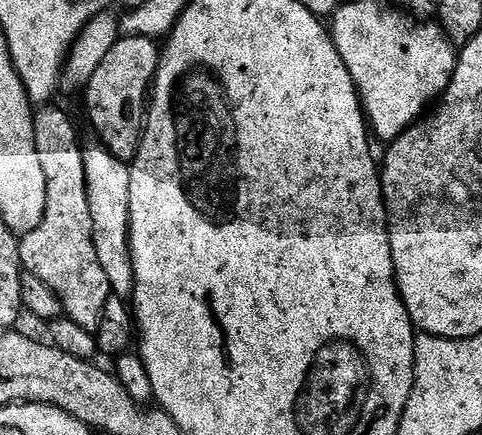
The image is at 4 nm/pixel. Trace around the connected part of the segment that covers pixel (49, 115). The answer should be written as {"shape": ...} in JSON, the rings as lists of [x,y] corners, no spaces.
{"shape":[[[52,107],[37,108],[32,118],[34,147],[38,147],[38,163],[42,163],[46,175],[46,211],[42,223],[19,238],[20,264],[23,272],[38,275],[38,279],[58,295],[64,308],[63,316],[74,319],[78,327],[86,327],[86,331],[95,333],[98,323],[102,323],[102,307],[106,307],[106,299],[112,296],[112,288],[106,279],[106,271],[102,271],[102,263],[98,263],[98,251],[94,251],[94,223],[90,219],[90,199],[86,195],[82,140],[76,134],[75,123],[62,110],[48,108]]]}

